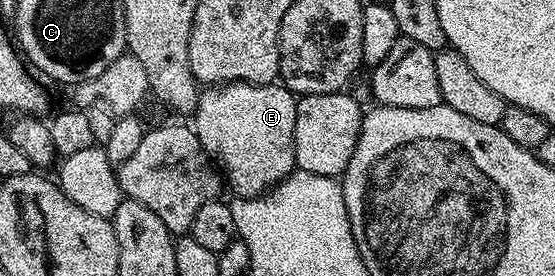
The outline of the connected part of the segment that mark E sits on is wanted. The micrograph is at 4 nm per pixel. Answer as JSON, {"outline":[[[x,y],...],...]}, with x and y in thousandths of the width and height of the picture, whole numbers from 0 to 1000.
{"outline":[[[409,297],[405,304],[386,304],[366,322],[357,344],[357,384],[346,417],[346,467],[357,482],[357,504],[380,576],[411,634],[411,674],[431,717],[467,717],[481,688],[492,688],[501,663],[510,659],[519,634],[530,627],[530,482],[533,478],[533,391],[537,355],[523,326],[506,304],[467,304],[463,297]]]}

